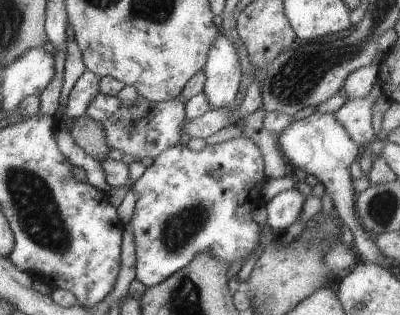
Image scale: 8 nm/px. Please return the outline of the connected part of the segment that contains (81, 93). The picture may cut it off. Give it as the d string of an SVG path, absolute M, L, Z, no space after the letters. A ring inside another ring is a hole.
M86 69L76 79L64 109L65 116L68 118L65 122L68 129L72 126L74 119L85 113L91 97L99 92L98 82L99 77Z

